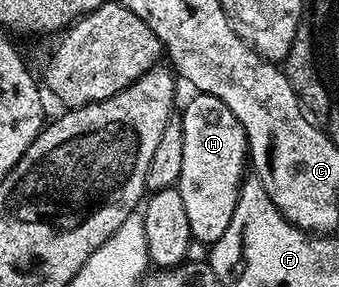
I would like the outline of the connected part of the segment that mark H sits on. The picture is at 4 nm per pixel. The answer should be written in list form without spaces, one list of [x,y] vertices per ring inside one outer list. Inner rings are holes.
[[[195,92],[193,96],[180,116],[184,148],[183,166],[176,188],[187,212],[191,238],[211,245],[224,235],[225,228],[232,221],[232,211],[243,184],[244,167],[248,165],[249,149],[240,119],[236,119],[236,115],[216,99],[216,95]]]

